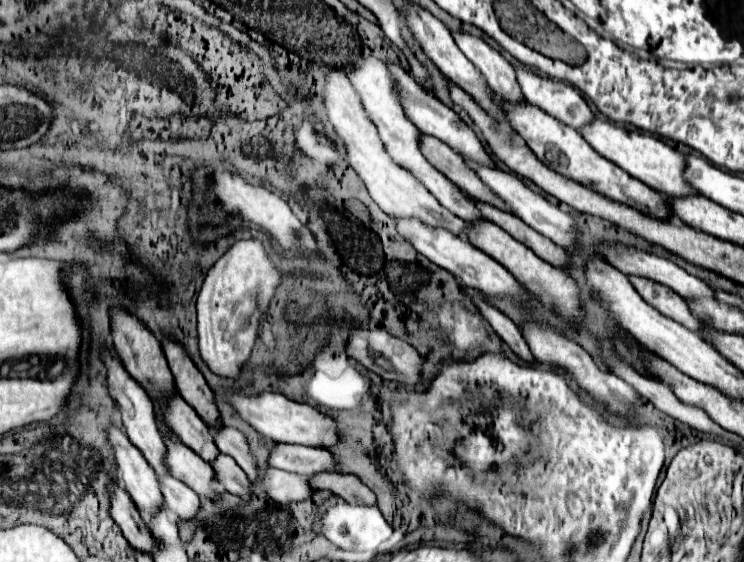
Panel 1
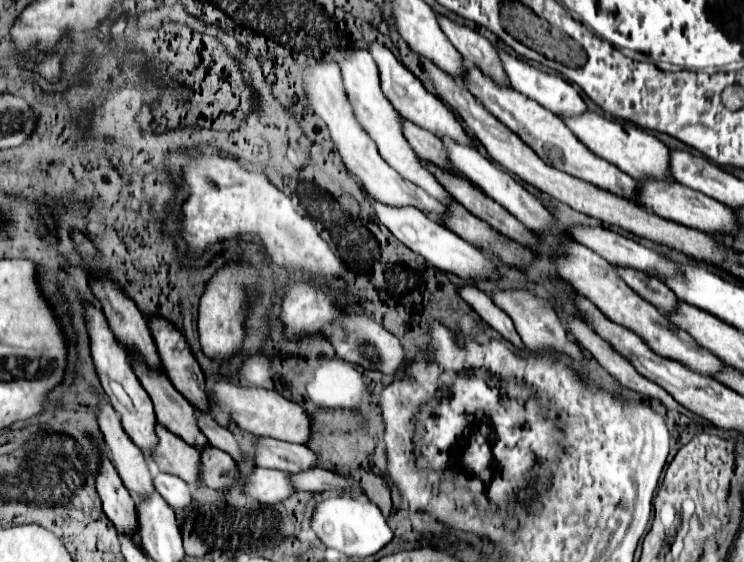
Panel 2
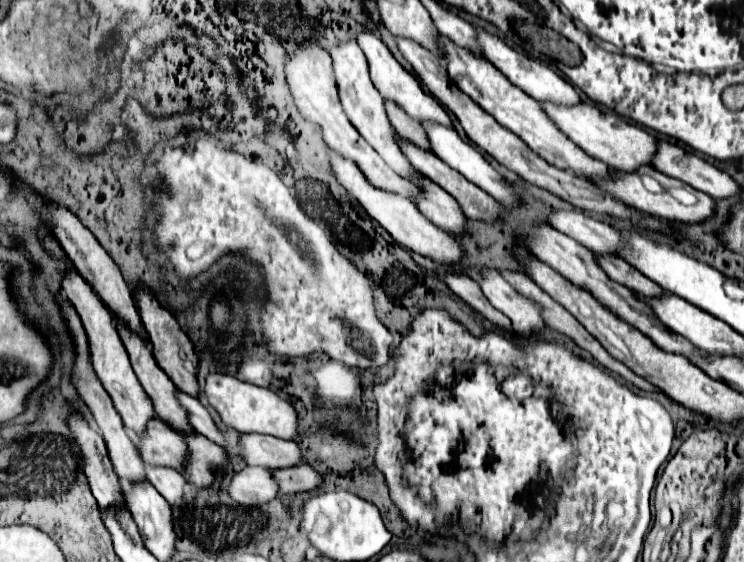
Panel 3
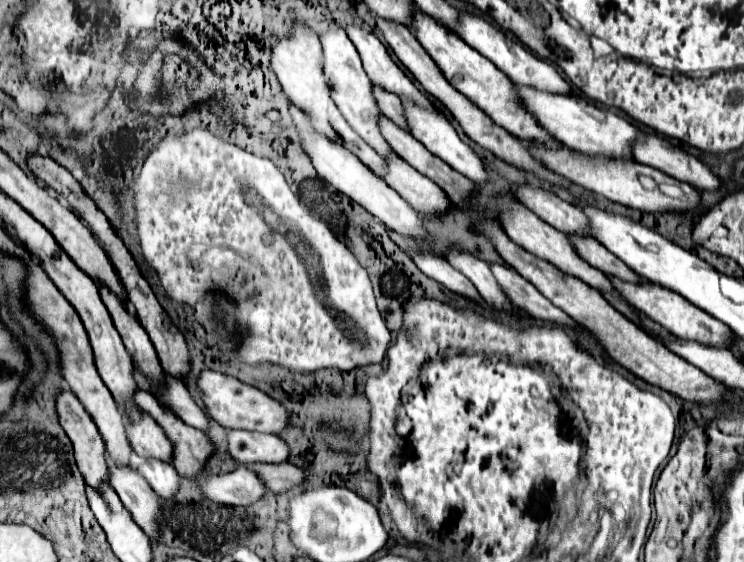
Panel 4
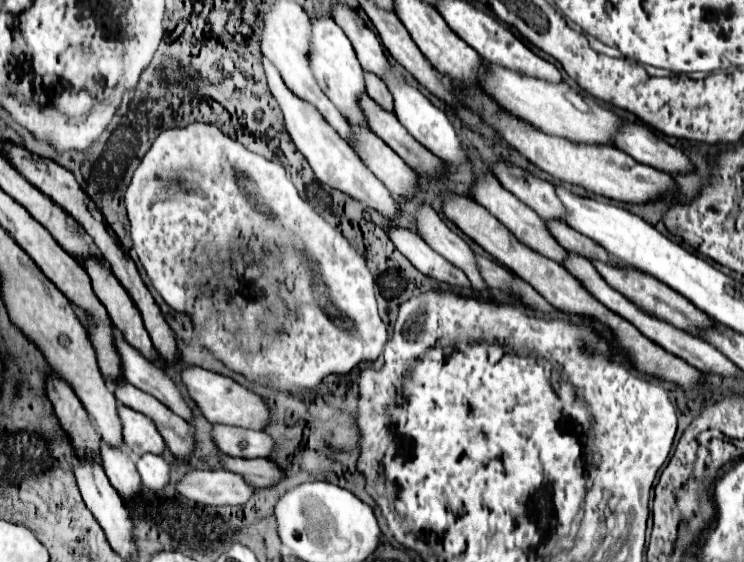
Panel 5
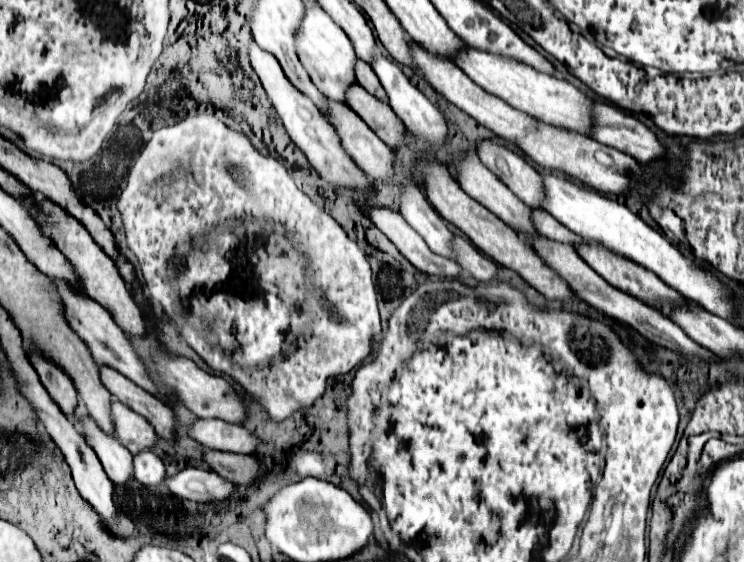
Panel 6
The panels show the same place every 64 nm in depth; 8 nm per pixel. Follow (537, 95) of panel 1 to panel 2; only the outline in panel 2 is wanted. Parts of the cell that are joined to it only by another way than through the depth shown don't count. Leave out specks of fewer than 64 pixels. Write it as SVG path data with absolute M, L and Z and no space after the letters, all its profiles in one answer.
M498 50L498 52L500 52L500 60L502 60L502 64L504 64L506 72L508 72L508 78L510 78L510 82L512 82L512 88L516 88L518 92L522 92L522 94L528 96L530 100L538 102L540 106L548 108L550 112L554 112L554 114L560 116L560 118L580 116L580 114L586 110L586 104L584 104L582 96L578 94L578 90L576 90L570 82L562 80L562 78L556 76L556 74L546 74L546 72L542 72L540 68L536 68L536 66L524 62L524 60L520 60L518 56L506 54L506 52L502 52L502 50Z

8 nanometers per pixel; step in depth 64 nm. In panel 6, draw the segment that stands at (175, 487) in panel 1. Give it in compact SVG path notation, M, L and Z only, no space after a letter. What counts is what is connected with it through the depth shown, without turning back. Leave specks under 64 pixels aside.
M144 450L134 456L134 478L144 486L158 486L166 476L164 462L152 452Z

